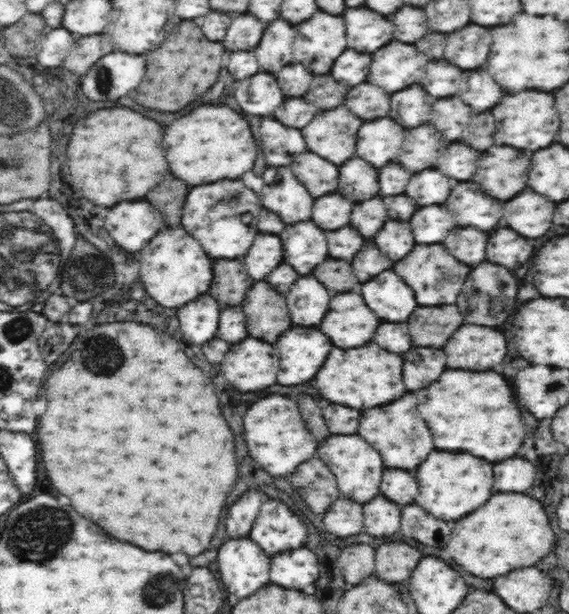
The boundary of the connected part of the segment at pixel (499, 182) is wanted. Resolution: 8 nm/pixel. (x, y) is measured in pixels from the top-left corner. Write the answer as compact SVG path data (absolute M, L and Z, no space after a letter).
M492 146L480 156L474 182L478 182L488 196L510 200L526 188L530 158L532 152L510 146Z

